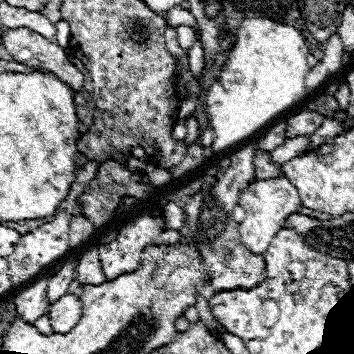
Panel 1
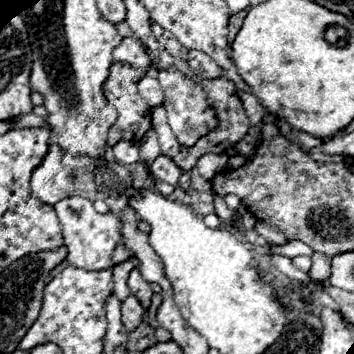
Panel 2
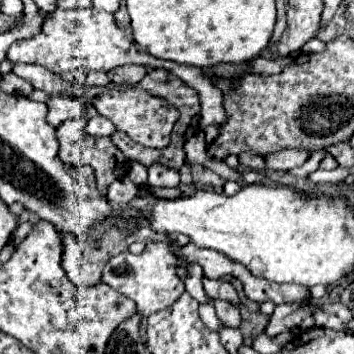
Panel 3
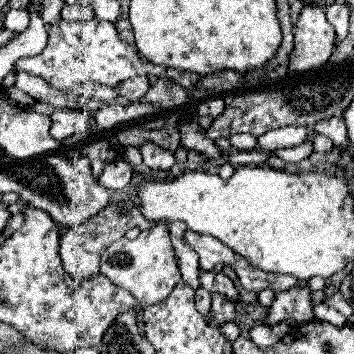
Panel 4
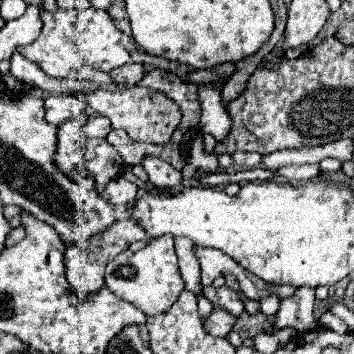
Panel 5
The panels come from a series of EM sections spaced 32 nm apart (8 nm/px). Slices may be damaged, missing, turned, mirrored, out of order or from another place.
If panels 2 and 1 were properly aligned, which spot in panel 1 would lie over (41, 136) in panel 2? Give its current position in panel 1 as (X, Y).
(214, 303)

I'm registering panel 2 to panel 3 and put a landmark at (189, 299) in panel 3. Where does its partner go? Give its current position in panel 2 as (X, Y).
(109, 279)

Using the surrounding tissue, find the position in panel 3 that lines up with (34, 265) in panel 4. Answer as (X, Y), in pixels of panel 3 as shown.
(38, 276)

